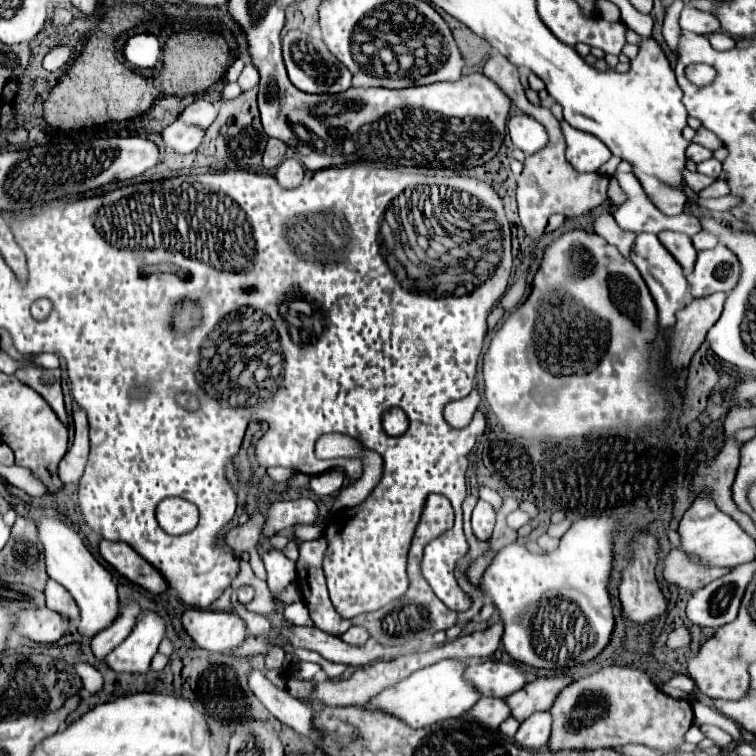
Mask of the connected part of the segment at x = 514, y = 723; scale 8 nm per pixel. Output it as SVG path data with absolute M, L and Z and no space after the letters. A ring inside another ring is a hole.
M509 717L509 719L505 719L505 721L499 725L499 731L501 731L505 737L513 737L513 735L517 733L519 725L521 725L521 721L517 721L515 717Z

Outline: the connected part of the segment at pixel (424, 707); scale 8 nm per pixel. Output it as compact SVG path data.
M443 659L431 667L415 671L413 675L409 675L409 679L403 679L397 685L381 691L377 697L373 697L373 701L369 701L369 707L385 709L387 713L401 717L401 721L405 721L415 729L443 721L443 719L461 717L481 699L479 689L467 683L467 679L463 679L465 669L467 669L465 661Z

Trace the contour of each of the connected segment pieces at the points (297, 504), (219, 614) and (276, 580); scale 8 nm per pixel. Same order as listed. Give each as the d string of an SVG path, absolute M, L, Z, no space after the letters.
M299 497L291 501L275 501L269 507L269 519L266 520L263 535L270 537L285 527L301 523L317 523L317 505L313 499Z
M187 609L183 613L183 627L201 649L217 653L241 647L249 635L245 621L237 613L211 609Z
M269 549L269 551L263 553L263 563L265 563L265 569L267 569L267 585L273 593L281 591L289 583L293 583L295 567L291 567L291 561L283 553Z

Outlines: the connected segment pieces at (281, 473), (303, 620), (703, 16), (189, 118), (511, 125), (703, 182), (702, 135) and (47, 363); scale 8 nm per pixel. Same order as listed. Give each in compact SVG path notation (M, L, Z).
M269 467L269 469L267 469L267 475L269 475L271 479L275 479L277 483L283 483L283 481L289 481L291 477L295 477L297 471L287 469L287 467Z
M297 601L293 605L285 607L285 621L287 625L305 625L305 627L313 627L313 621L309 617L309 611L305 607L303 601Z
M685 7L681 11L679 25L683 31L695 33L695 35L711 35L711 33L717 33L721 29L719 21L715 17L709 17L709 13L701 13L701 11L689 9L689 7Z
M199 97L195 99L191 105L187 105L187 109L181 113L181 119L187 121L187 123L195 123L195 125L201 125L203 129L207 129L213 119L217 117L217 105Z
M513 115L507 121L507 129L515 147L519 147L525 155L533 155L545 147L549 141L545 127L529 115Z
M686 168L682 171L682 175L685 183L697 194L715 181L714 178L697 172L690 172Z
M699 127L699 129L697 129L697 135L695 135L693 141L711 151L717 151L717 149L723 147L723 143L719 141L719 137L717 137L715 133L711 133L709 129L705 129L705 127Z
M51 353L35 355L35 359L31 363L37 365L37 367L43 367L43 369L55 369L55 367L59 367L59 359L55 355L51 355Z

